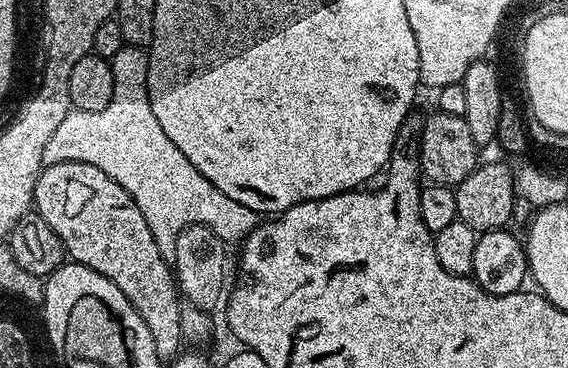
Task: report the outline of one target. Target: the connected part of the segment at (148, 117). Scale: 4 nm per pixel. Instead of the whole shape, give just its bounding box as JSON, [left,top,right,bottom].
[42,45,258,261]

